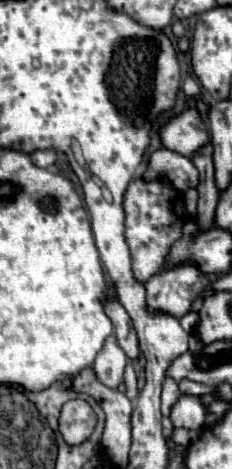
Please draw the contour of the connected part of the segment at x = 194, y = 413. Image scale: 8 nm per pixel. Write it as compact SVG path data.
M188 396L186 402L176 402L170 412L174 428L188 428L188 430L200 430L204 426L204 416L206 406L202 406L196 396Z

